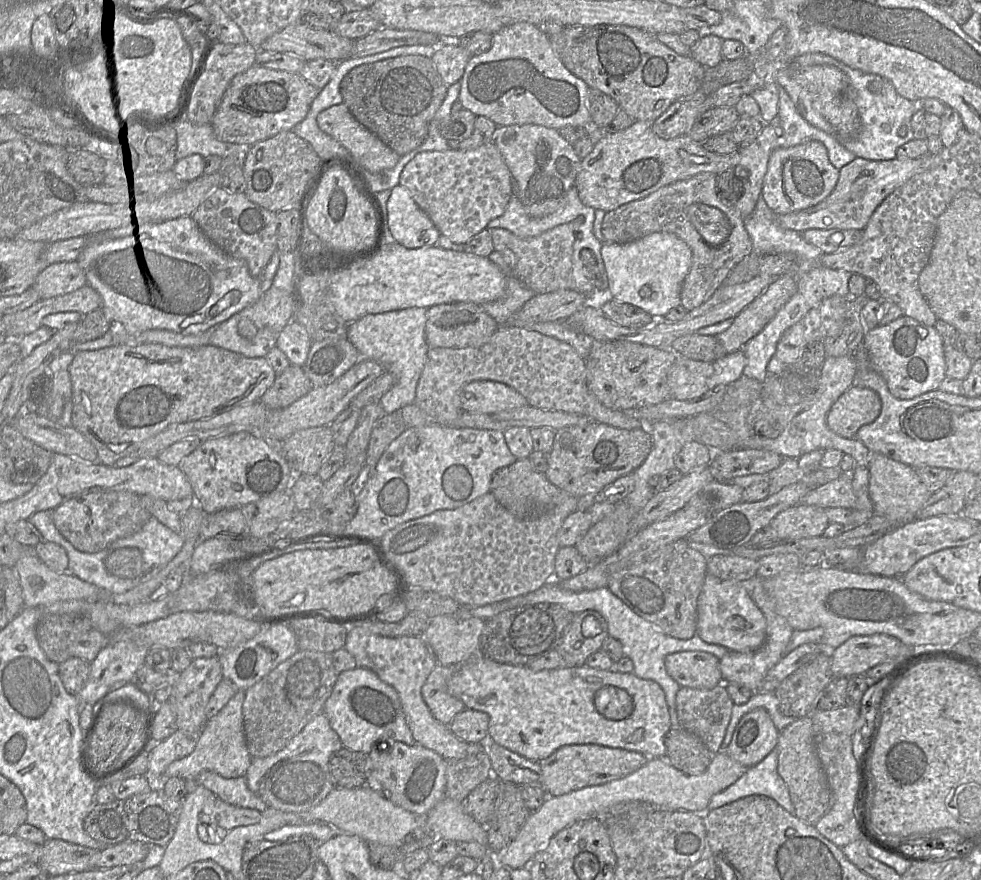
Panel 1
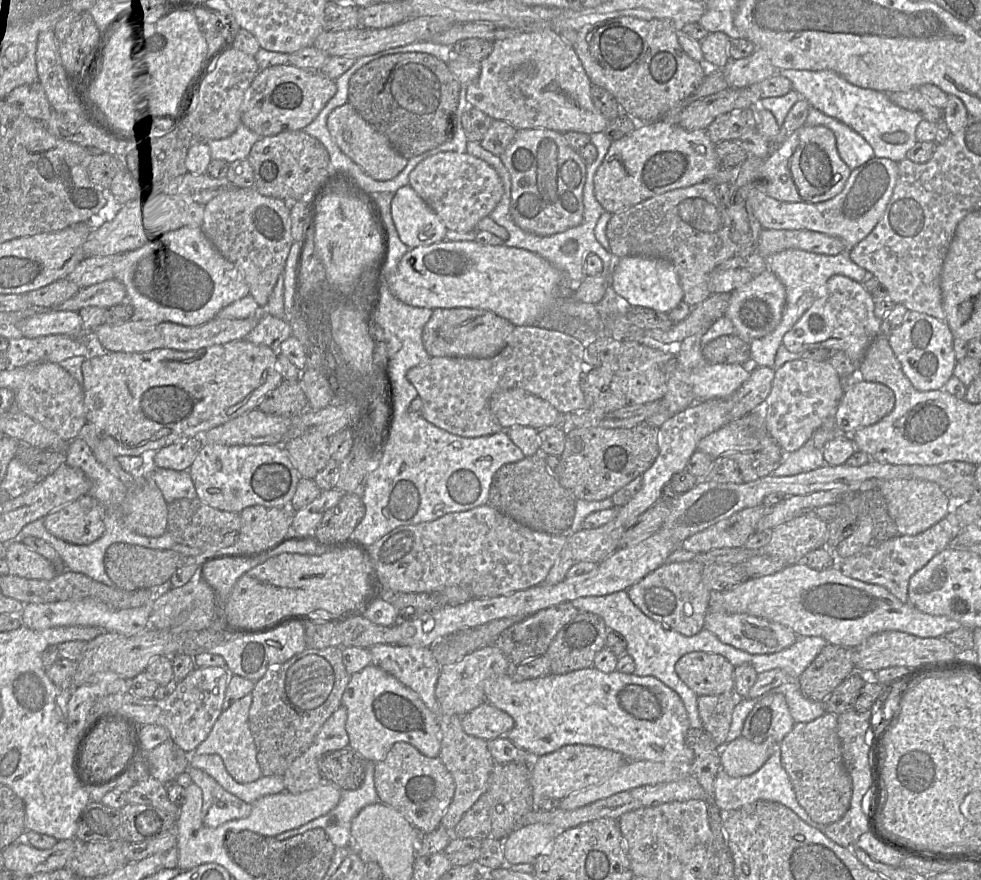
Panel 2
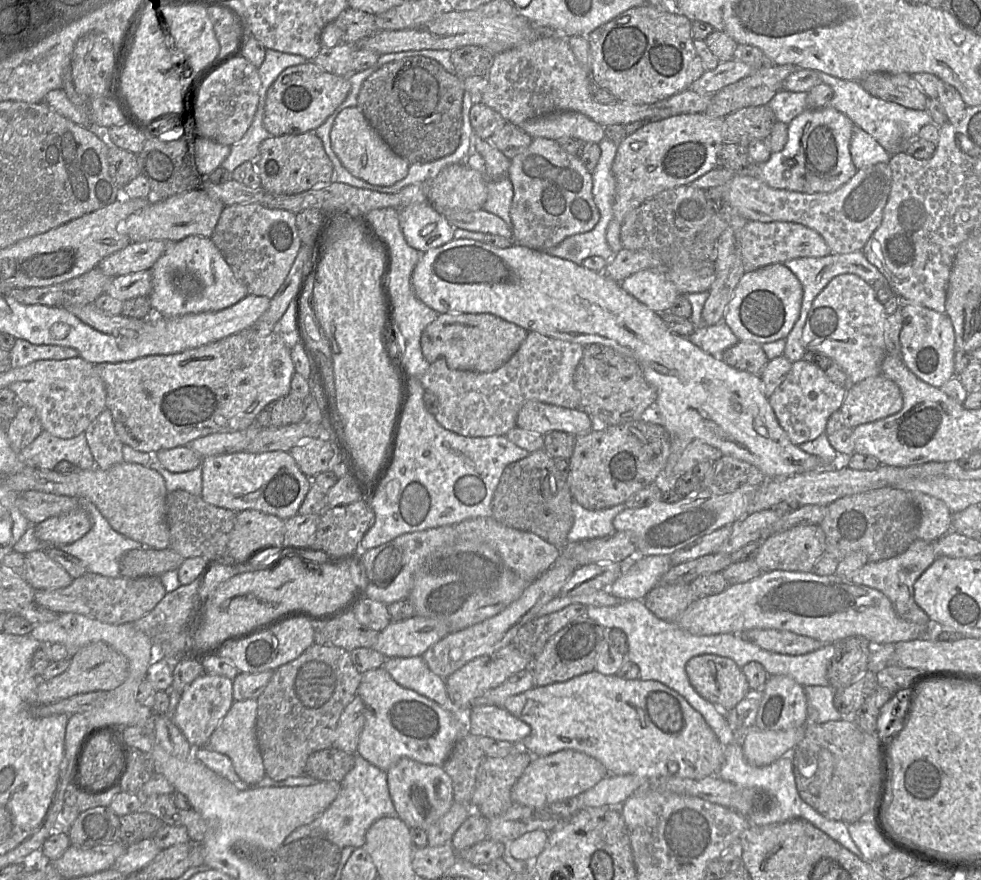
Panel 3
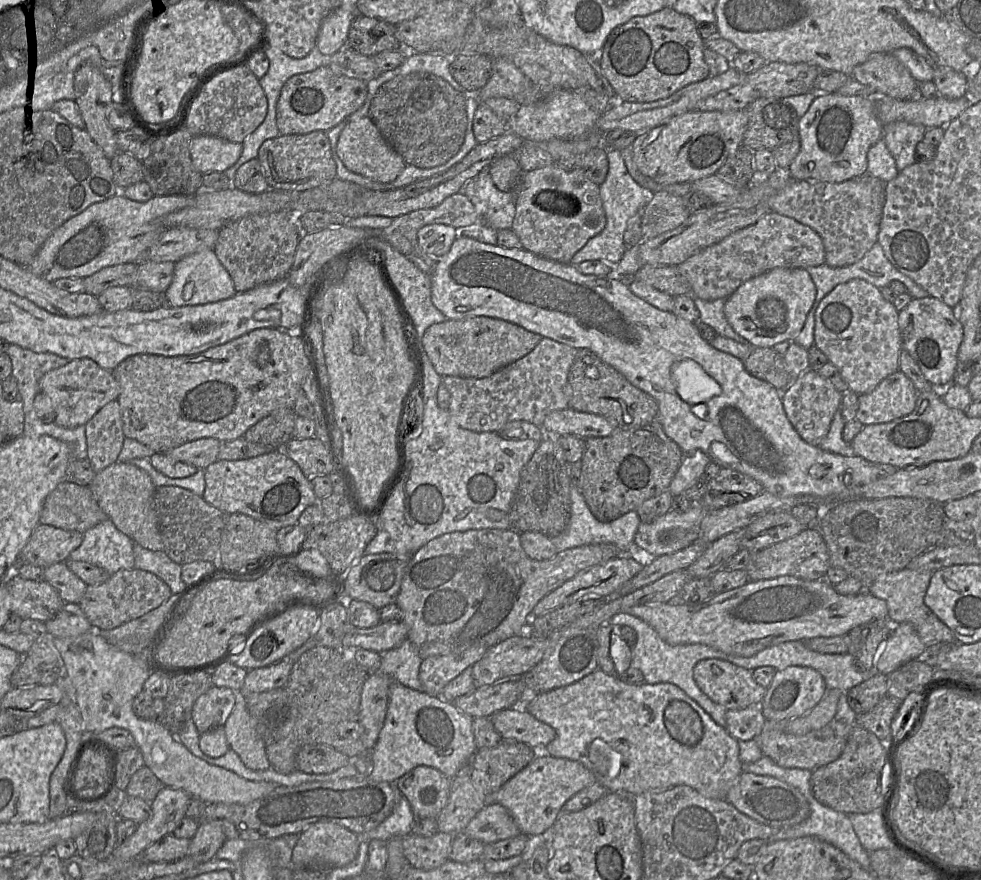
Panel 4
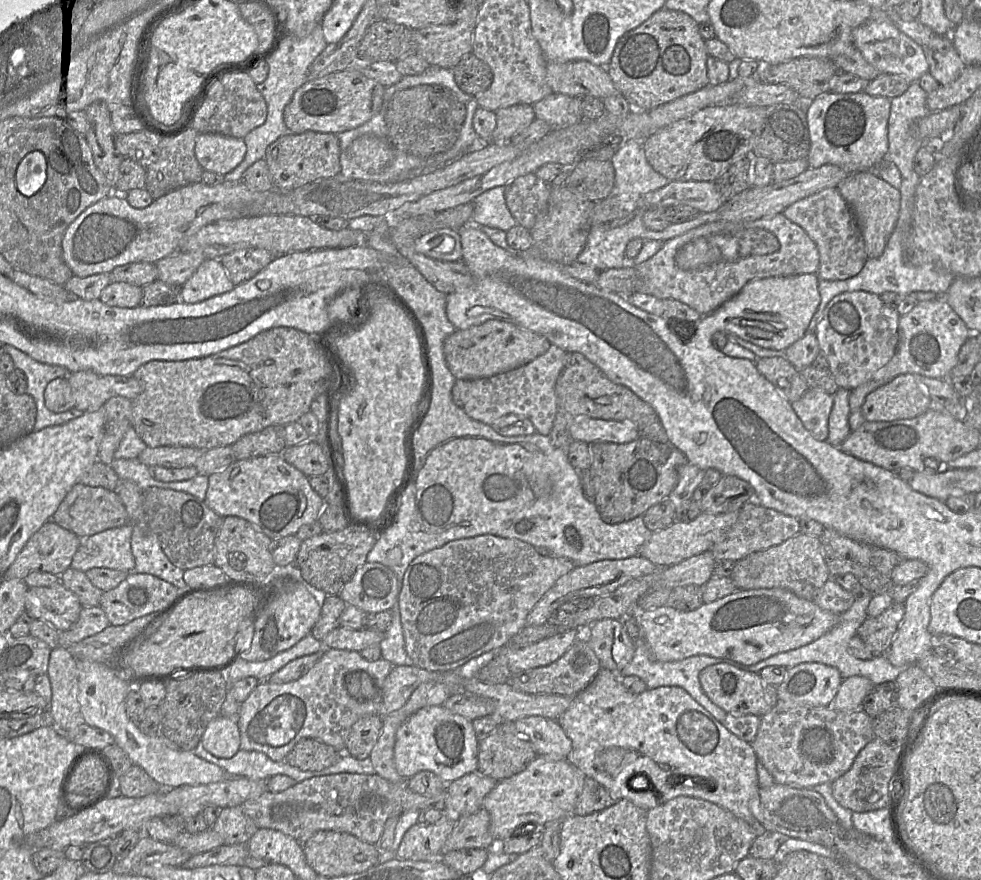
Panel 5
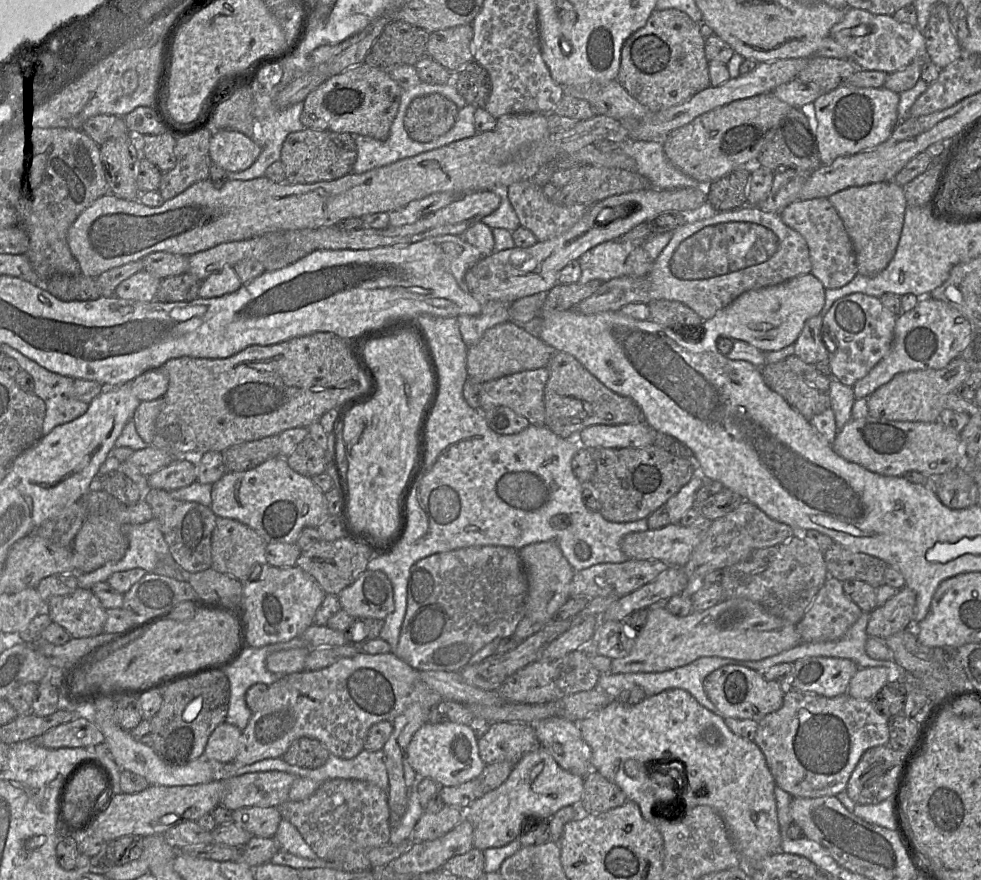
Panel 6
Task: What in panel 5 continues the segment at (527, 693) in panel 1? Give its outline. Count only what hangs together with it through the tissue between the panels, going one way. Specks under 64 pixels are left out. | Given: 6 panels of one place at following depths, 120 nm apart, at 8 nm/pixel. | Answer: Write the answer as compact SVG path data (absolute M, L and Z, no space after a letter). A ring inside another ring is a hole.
M601 668L587 687L572 697L570 706L556 721L561 725L572 742L571 751L565 760L572 764L583 776L593 778L604 786L614 800L629 800L647 812L660 803L668 801L668 797L672 794L674 787L688 784L687 777L693 777L694 781L700 784L702 783L701 785L704 788L698 787L697 796L689 795L689 797L714 803L749 824L757 824L757 795L759 795L760 785L757 776L758 759L751 743L745 742L731 733L683 688L677 686L662 686L654 689L646 689L639 694L634 694L623 686L619 675L608 669Z

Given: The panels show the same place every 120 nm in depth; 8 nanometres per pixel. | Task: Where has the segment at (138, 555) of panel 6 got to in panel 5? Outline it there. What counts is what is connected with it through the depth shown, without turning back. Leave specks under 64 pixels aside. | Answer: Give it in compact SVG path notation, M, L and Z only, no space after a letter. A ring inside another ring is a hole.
M126 524L80 538L70 567L86 572L91 568L109 568L133 572L135 560L131 550L133 525Z

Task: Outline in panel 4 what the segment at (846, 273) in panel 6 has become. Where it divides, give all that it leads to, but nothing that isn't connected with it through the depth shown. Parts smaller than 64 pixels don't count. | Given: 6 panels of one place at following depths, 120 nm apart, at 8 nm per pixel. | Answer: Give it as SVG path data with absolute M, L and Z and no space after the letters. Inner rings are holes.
M863 175L841 183L789 180L769 200L770 212L809 227L822 239L825 264L843 267L854 264L878 242L885 203L886 182Z

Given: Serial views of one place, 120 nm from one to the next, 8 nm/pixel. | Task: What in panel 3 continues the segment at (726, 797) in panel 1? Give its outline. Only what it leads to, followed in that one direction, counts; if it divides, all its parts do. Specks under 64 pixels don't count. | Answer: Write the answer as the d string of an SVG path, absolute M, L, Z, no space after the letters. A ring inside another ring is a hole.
M740 741L734 742L724 747L724 762L717 776L724 781L741 787L763 790L769 795L771 807L765 811L753 813L751 816L746 817L752 825L765 826L783 823L792 819L805 820L848 849L863 862L869 862L853 841L848 828L849 824L825 818L801 799L796 788L792 761L789 755L782 756L767 766L754 767L749 765L745 760Z

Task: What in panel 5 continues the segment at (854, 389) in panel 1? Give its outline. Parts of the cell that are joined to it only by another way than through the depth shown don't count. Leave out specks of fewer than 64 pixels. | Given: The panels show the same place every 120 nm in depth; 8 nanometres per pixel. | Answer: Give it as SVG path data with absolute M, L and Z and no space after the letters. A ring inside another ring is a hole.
M902 374L868 394L861 412L869 422L891 422L915 418L932 406L915 375Z

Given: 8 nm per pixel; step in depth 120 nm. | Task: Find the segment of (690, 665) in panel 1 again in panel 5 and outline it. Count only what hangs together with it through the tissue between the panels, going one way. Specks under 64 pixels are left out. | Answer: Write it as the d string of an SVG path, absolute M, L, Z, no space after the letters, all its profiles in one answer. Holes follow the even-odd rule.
M719 663L705 667L699 674L699 681L707 697L729 714L762 717L778 702L777 686L766 683L759 673L743 670L731 664Z

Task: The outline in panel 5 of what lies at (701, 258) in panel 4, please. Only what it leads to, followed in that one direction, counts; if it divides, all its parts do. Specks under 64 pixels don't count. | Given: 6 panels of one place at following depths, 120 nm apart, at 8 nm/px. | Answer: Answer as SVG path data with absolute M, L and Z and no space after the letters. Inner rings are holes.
M777 213L751 221L713 221L694 227L664 241L651 258L635 267L639 277L635 292L678 300L705 316L752 280L816 273L819 252L799 225Z

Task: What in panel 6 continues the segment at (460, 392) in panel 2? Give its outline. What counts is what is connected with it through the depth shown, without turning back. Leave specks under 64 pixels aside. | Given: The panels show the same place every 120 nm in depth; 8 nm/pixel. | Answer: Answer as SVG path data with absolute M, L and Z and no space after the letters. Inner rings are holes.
M547 366L517 372L491 381L480 386L480 410L488 411L497 406L505 406L525 417L532 425L545 425L544 389L549 378Z

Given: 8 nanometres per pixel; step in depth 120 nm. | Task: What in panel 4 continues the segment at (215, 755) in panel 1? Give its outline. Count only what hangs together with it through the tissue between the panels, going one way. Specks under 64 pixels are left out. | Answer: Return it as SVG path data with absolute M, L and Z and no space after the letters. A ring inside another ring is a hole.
M237 693L236 704L223 727L230 749L238 754L247 768L266 770L270 767L265 742L255 728L244 696Z

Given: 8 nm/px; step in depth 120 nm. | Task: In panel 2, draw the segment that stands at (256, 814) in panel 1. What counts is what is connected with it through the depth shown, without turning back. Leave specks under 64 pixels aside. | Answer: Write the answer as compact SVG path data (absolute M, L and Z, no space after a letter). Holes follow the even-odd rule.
M192 766L186 768L203 794L202 818L206 826L216 828L228 821L246 818L252 811L248 804L222 788L210 775Z

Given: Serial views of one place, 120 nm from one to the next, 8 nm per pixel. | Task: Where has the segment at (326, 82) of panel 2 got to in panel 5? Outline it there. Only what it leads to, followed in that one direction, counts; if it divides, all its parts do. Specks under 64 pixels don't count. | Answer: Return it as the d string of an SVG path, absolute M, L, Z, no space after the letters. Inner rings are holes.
M356 70L334 72L308 80L299 87L284 109L284 122L291 134L308 131L339 134L357 128L380 112L385 87Z

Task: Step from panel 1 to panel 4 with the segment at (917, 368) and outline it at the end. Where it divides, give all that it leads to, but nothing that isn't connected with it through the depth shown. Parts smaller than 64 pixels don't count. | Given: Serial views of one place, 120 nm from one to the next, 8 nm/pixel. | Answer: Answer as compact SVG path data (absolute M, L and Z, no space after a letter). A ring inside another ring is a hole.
M927 296L920 299L912 299L906 309L899 311L899 329L902 337L902 350L905 350L916 361L925 378L938 389L945 388L952 383L956 373L958 350L963 340L963 326L958 319L955 308L951 308L941 300Z

